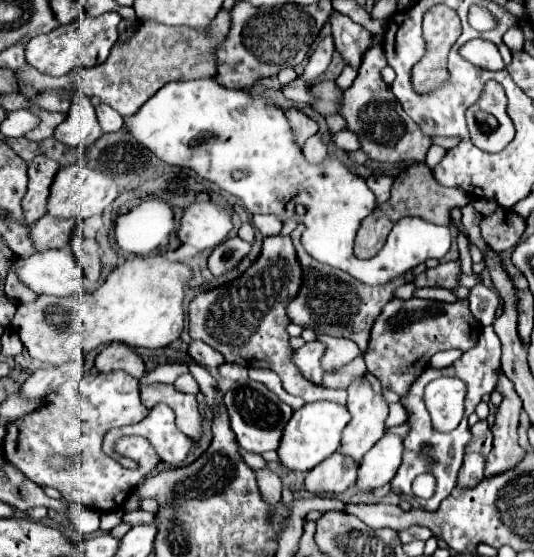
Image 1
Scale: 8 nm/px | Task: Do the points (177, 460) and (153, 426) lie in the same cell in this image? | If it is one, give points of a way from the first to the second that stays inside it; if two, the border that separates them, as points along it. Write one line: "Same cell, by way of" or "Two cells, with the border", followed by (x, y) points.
Same cell, by way of (170, 458)

